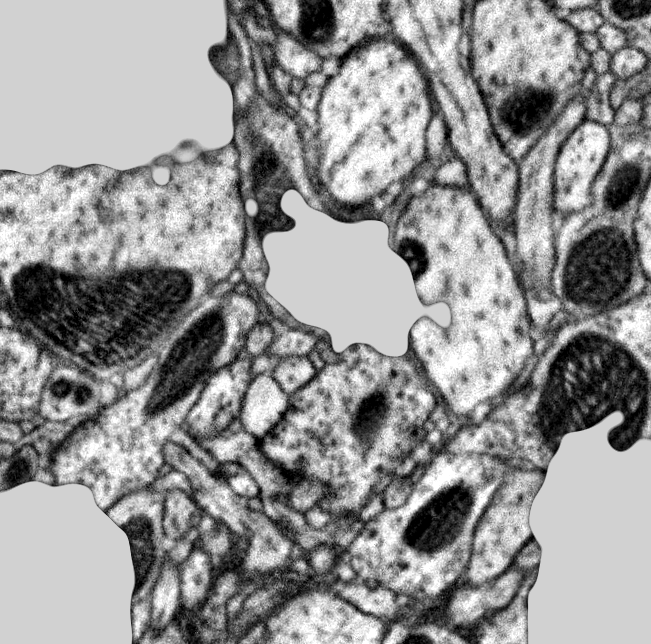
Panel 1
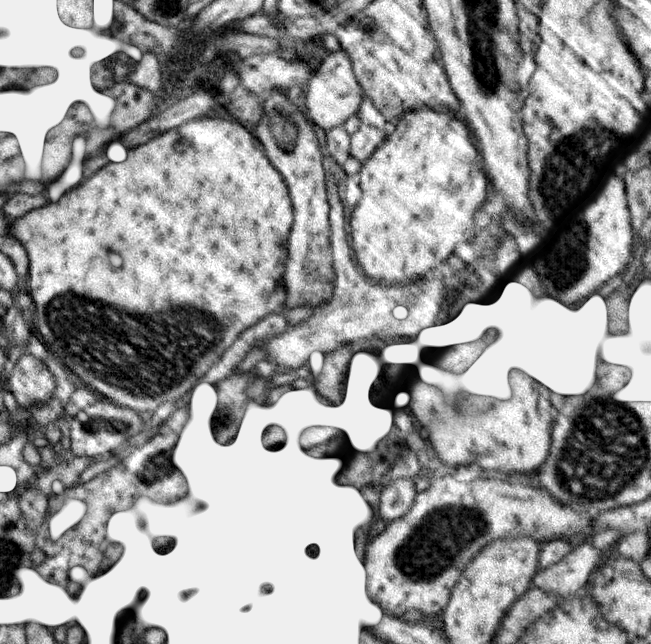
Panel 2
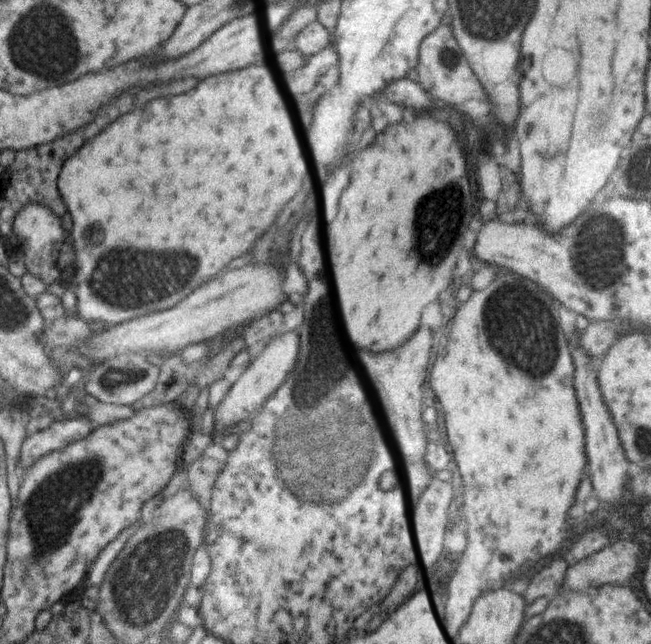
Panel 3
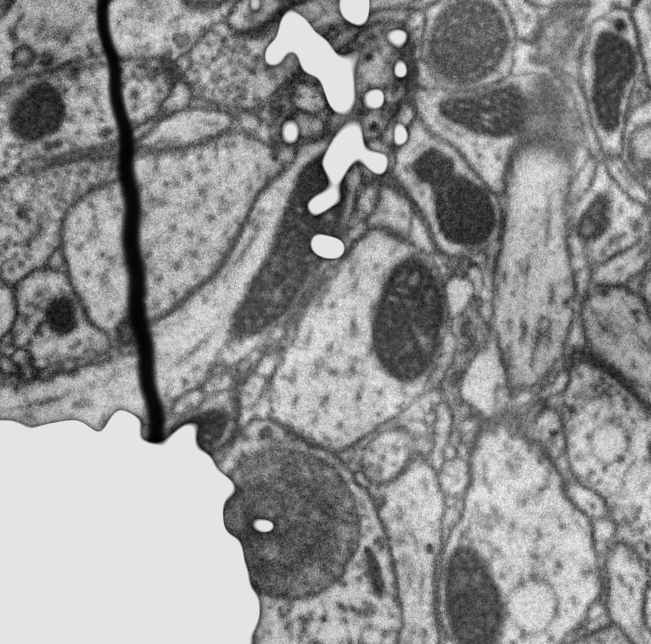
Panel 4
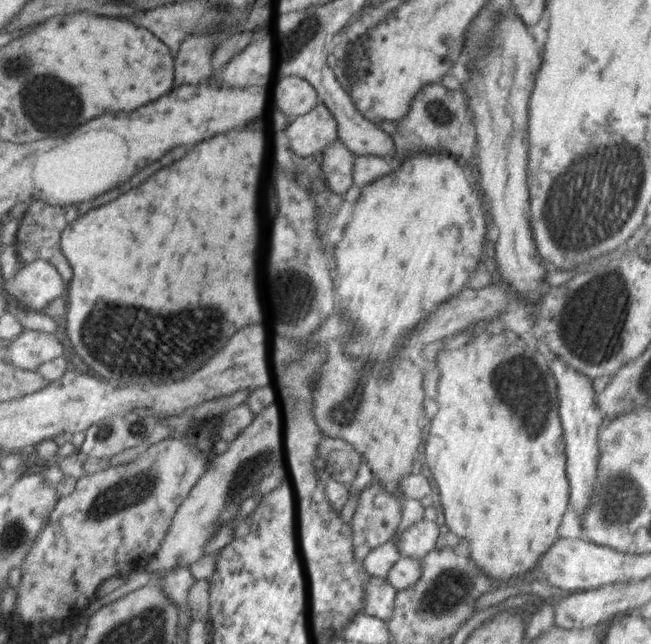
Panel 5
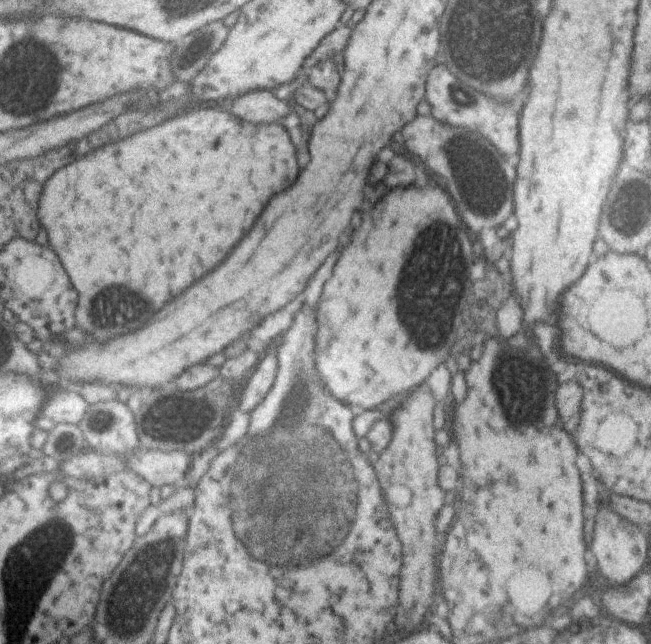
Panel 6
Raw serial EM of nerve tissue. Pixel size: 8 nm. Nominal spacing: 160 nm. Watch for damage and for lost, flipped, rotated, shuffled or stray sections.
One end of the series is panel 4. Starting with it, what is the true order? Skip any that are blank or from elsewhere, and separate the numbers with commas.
4, 6, 3, 5, 2, 1

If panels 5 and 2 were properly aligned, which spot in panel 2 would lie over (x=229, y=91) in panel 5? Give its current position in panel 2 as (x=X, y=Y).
(x=193, y=77)

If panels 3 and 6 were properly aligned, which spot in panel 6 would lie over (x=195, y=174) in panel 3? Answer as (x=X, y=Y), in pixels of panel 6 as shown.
(x=166, y=218)

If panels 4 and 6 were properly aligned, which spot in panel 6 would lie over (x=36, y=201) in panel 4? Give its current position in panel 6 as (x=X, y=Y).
(x=32, y=165)

